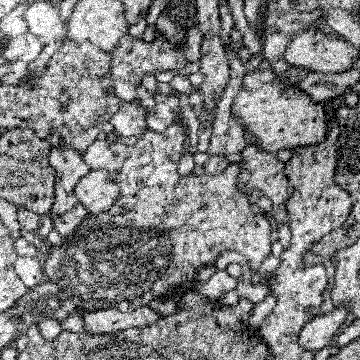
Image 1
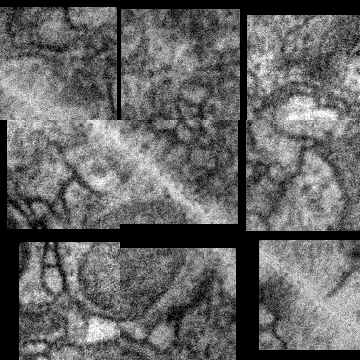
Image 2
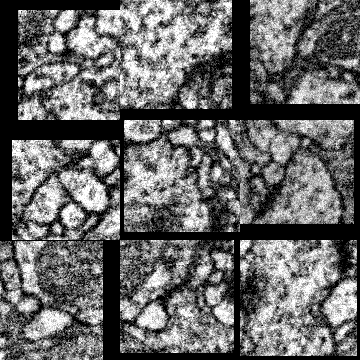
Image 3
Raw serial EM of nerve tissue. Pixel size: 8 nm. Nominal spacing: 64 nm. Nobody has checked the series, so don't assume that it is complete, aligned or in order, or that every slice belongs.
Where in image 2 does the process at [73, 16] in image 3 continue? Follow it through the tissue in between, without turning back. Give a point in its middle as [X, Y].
[29, 16]

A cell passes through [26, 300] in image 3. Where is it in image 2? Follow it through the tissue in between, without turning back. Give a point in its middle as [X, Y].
[76, 318]

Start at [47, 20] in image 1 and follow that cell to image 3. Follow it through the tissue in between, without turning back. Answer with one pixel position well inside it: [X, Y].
[85, 40]

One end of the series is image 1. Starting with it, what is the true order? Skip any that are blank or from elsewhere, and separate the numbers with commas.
1, 2, 3

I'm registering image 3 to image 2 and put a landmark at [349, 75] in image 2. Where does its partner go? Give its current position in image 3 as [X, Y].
[359, 51]

